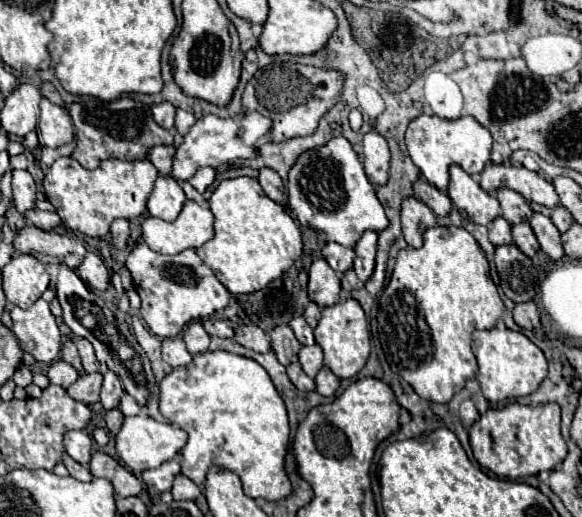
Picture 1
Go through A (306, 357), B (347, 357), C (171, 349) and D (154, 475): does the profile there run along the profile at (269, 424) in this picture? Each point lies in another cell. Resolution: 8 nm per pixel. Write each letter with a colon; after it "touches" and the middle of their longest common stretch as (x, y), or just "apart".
A: apart
B: apart
C: touches (182, 365)
D: touches (180, 465)

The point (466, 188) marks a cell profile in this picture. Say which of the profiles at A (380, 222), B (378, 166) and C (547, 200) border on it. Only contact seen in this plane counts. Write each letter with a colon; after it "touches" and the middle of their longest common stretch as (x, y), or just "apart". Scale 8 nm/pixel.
A: apart
B: apart
C: touches (483, 188)

